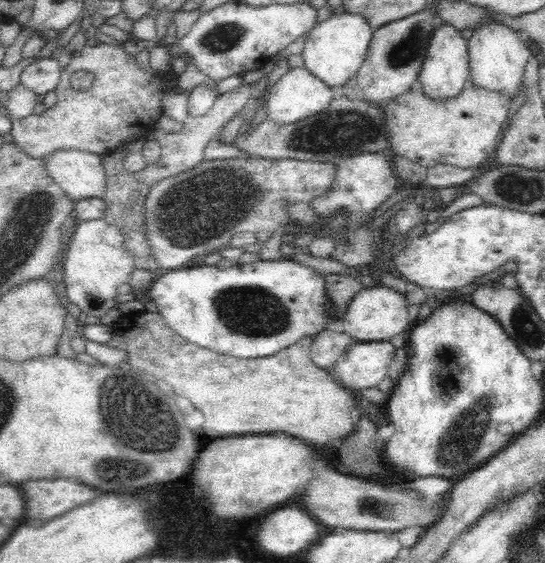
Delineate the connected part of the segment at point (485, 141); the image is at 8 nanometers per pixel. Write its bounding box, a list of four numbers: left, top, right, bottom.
[382,79,510,169]

